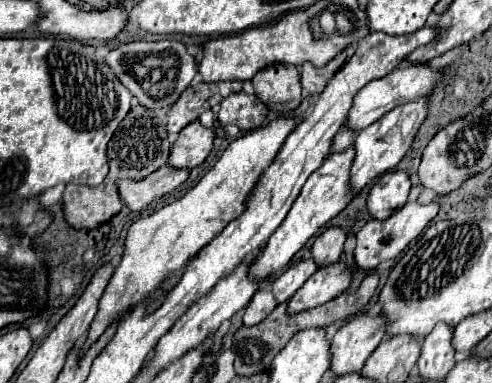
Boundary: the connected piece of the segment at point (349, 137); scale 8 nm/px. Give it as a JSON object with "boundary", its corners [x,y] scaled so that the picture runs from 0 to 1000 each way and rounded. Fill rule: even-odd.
{"boundary":[[[697,334],[697,339],[689,339],[685,355],[681,355],[673,397],[681,397],[681,392],[701,392],[701,386],[709,386],[709,376],[717,376],[717,345],[709,345],[709,334]]]}

